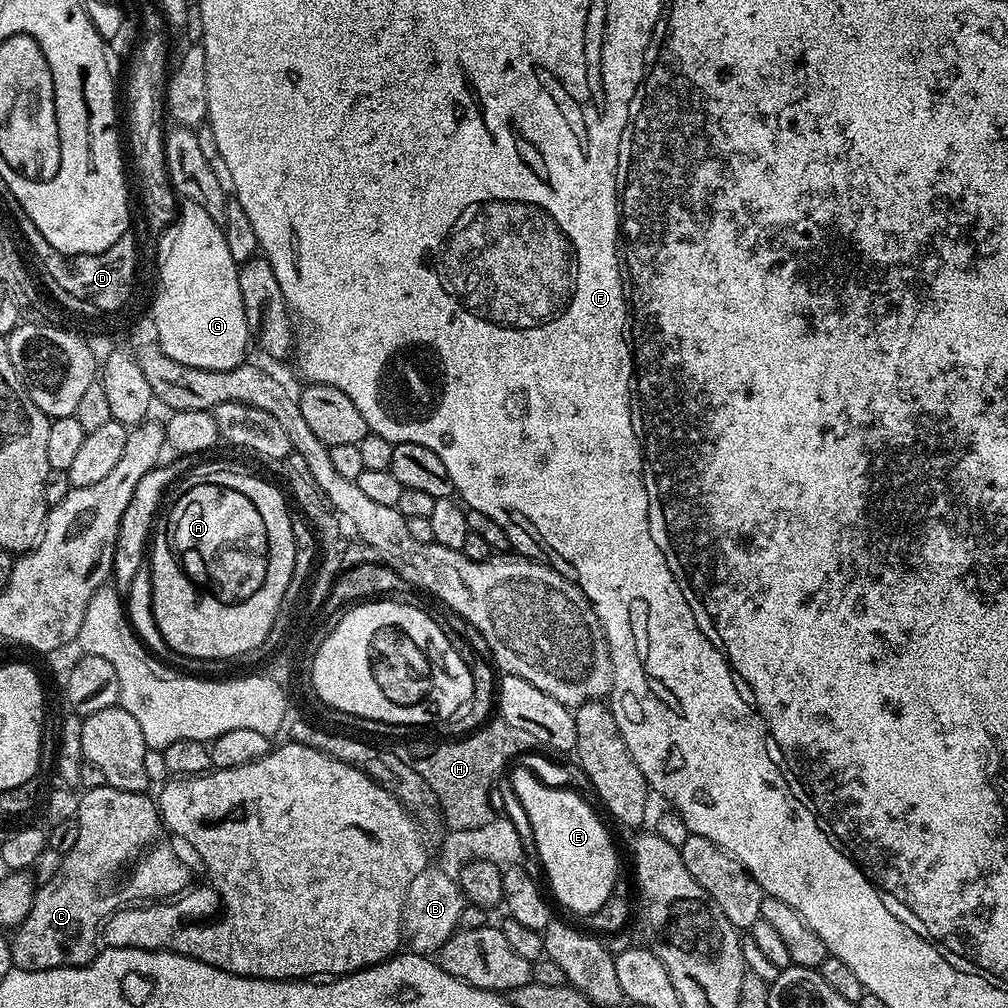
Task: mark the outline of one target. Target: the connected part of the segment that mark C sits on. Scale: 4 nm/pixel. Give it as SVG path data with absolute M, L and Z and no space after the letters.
M103 784L79 793L75 816L78 838L68 853L61 855L56 873L36 889L29 913L11 937L12 963L22 970L81 968L92 963L98 937L114 904L103 900L107 884L120 872L120 867L143 844L162 832L160 810L148 792L131 792Z

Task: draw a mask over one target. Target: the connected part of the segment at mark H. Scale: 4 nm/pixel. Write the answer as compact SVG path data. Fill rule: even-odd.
M503 718L489 719L467 734L469 736L461 740L452 740L435 749L438 754L436 803L443 823L448 823L447 827L454 832L478 830L478 826L486 826L494 819L492 798L494 802L494 789L501 779L499 776L503 774L504 767L506 772L515 756L523 754L524 748L520 743L532 740L530 733L518 730L518 726L510 726L510 722Z

